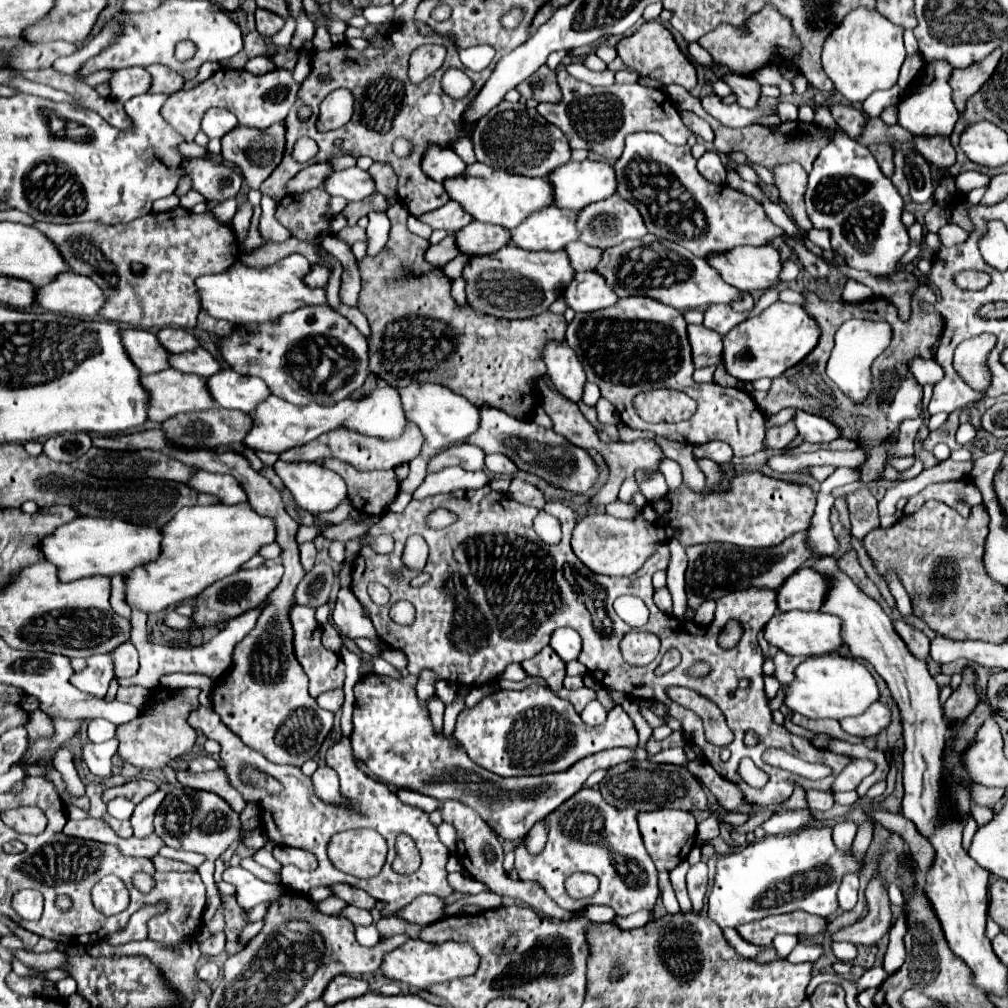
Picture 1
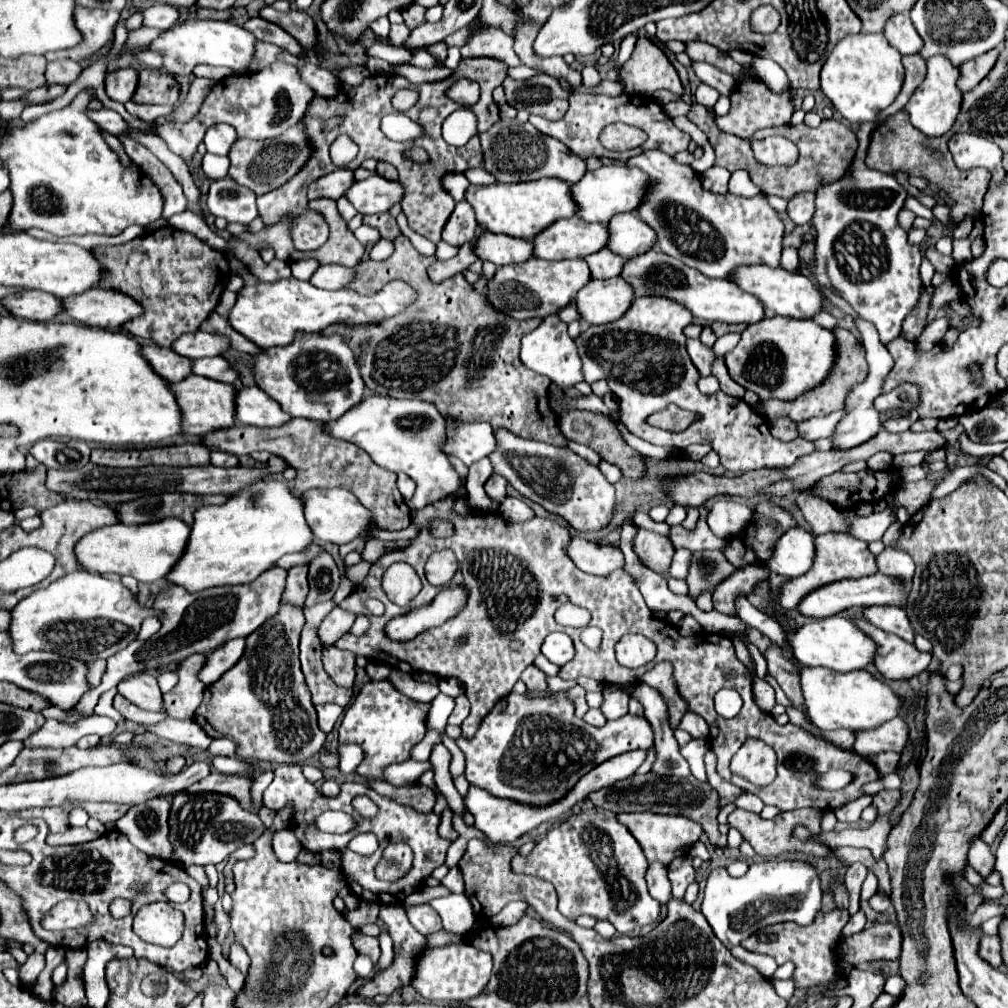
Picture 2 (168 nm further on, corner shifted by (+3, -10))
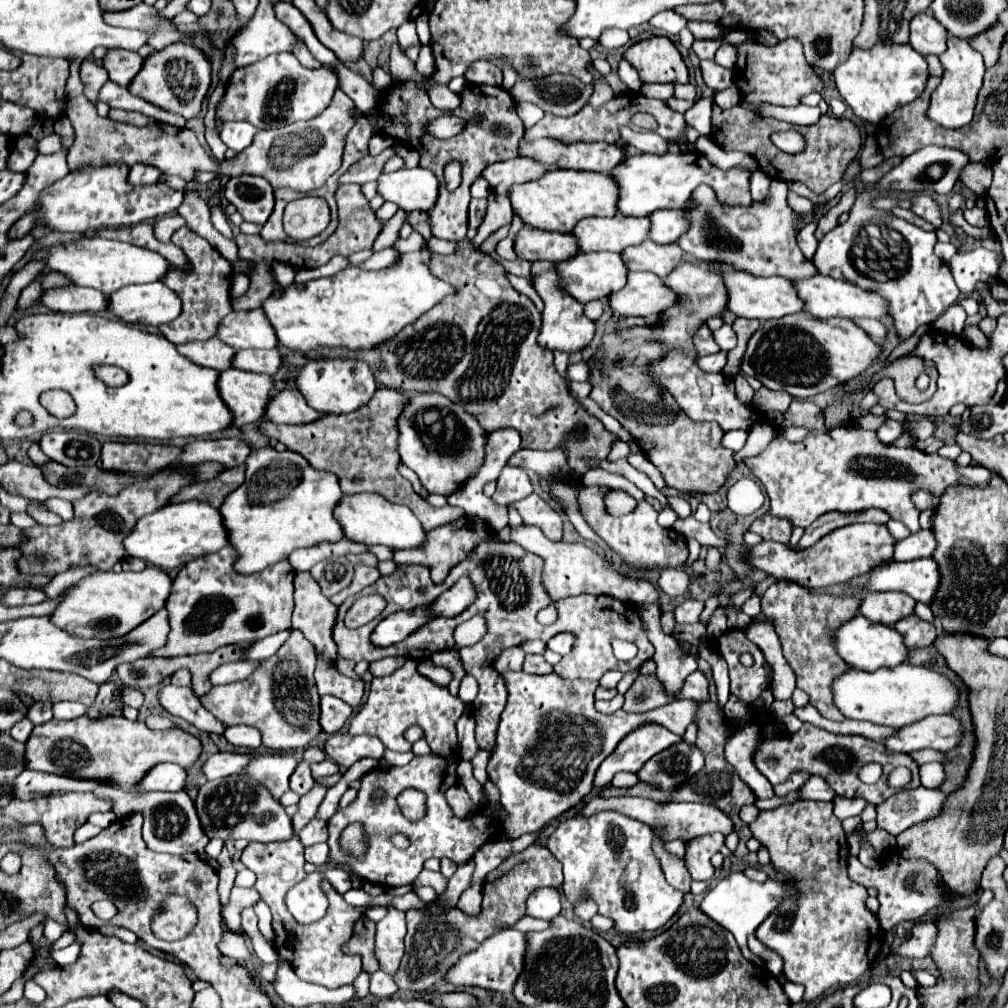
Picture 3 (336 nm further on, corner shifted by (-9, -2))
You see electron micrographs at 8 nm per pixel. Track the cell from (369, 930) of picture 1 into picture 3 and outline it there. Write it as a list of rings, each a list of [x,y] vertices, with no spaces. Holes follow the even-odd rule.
[[[365,970],[355,978],[353,986],[357,988],[357,998],[363,998],[363,996],[369,994],[369,978],[371,978],[371,974],[365,972]]]

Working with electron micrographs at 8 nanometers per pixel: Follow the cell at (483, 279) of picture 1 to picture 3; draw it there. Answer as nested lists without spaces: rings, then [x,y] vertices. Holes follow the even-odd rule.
[[[589,252],[589,254],[579,254],[571,256],[571,260],[563,260],[555,264],[559,268],[559,276],[563,276],[563,292],[569,296],[575,296],[581,304],[591,302],[591,300],[603,300],[611,292],[621,290],[625,286],[625,266],[621,262],[621,256],[615,252]]]

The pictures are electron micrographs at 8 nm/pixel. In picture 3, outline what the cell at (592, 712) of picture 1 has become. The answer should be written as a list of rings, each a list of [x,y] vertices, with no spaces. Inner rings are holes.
[[[617,694],[613,700],[597,700],[597,702],[595,702],[595,708],[597,708],[601,714],[613,714],[613,712],[617,712],[621,706],[623,706],[623,694]]]

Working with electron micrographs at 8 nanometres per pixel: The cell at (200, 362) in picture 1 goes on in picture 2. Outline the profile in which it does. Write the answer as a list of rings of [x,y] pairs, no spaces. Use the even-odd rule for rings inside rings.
[[[215,356],[215,358],[203,358],[203,360],[195,360],[193,362],[193,372],[207,376],[211,380],[219,380],[219,382],[227,382],[233,384],[239,380],[239,372],[231,366],[231,362],[223,356]]]

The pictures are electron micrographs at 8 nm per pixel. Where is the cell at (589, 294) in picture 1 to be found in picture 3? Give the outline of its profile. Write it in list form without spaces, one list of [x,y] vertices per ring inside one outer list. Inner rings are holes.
[[[627,272],[627,284],[607,298],[613,316],[655,316],[675,304],[677,296],[653,272]]]

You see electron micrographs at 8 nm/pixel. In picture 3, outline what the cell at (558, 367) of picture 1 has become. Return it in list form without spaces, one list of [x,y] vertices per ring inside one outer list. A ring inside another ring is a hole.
[[[533,262],[531,264],[531,276],[533,276],[533,286],[539,292],[539,296],[545,302],[543,310],[543,326],[539,332],[539,346],[547,348],[551,352],[565,352],[565,354],[575,354],[583,352],[593,336],[595,336],[595,324],[587,320],[583,314],[583,304],[571,298],[569,294],[561,292],[559,288],[559,274],[555,272],[555,264],[551,262]]]

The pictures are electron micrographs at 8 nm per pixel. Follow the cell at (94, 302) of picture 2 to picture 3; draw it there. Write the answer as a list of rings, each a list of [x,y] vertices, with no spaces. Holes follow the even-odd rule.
[[[163,282],[119,288],[107,296],[107,310],[137,326],[167,324],[181,314],[181,300]]]

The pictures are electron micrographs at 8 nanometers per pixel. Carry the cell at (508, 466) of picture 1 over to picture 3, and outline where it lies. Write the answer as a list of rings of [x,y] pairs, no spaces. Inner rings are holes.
[[[505,466],[499,480],[497,480],[497,492],[493,494],[493,502],[501,506],[509,506],[533,492],[533,486],[529,482],[529,476],[521,468],[509,468]]]

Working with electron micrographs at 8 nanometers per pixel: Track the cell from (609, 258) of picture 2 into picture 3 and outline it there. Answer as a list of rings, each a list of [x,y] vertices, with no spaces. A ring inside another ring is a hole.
[[[645,240],[635,248],[625,248],[621,252],[623,264],[627,270],[649,270],[657,276],[667,276],[683,258],[683,250],[677,244],[655,244]]]

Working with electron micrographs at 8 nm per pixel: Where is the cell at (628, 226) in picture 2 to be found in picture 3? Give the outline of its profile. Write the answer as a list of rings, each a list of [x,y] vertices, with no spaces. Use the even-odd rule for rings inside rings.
[[[659,210],[647,216],[651,220],[651,240],[657,244],[675,244],[687,230],[685,214],[681,210]]]

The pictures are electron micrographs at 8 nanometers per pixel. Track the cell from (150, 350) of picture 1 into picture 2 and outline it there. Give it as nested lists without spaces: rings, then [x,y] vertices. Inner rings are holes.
[[[149,344],[149,346],[143,346],[141,350],[145,358],[151,362],[151,366],[155,368],[155,372],[173,384],[185,380],[193,372],[191,370],[193,360],[173,352],[171,348],[159,348],[155,344]]]

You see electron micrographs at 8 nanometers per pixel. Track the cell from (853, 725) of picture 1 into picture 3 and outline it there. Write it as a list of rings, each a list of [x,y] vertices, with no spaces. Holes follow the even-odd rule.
[[[927,716],[907,728],[897,730],[895,736],[889,736],[883,744],[893,752],[913,752],[921,748],[947,752],[959,744],[959,730],[961,726],[953,716]]]

